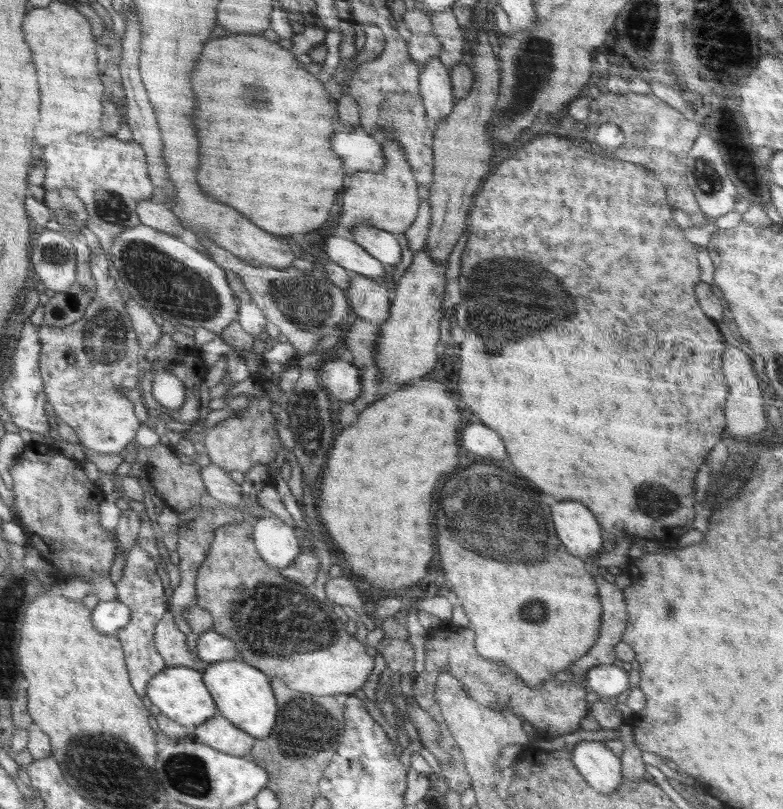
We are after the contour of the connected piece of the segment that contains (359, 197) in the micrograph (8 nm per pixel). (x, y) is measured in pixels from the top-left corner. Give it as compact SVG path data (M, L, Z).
M384 131L378 136L382 143L382 152L385 156L385 163L376 172L356 172L350 178L350 188L342 196L342 224L346 230L340 230L342 234L349 236L350 228L356 224L368 223L376 228L381 228L386 232L396 234L405 233L409 226L417 217L417 212L421 203L418 196L418 182L414 178L414 173L404 149Z

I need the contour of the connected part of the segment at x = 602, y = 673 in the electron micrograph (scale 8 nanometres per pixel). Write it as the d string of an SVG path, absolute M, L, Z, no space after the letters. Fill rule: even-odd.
M602 664L587 672L587 688L601 699L614 699L629 686L628 672L620 665Z

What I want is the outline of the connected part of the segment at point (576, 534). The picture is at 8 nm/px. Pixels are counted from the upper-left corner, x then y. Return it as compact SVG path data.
M574 500L558 502L552 506L556 534L572 556L588 556L602 547L600 526L592 512Z

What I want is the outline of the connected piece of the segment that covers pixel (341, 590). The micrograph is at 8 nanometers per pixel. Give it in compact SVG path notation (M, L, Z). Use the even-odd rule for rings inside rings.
M336 577L325 582L324 592L328 600L336 605L349 606L360 615L361 623L367 631L375 629L375 623L370 618L369 603L362 599L361 590L358 590L348 578Z

